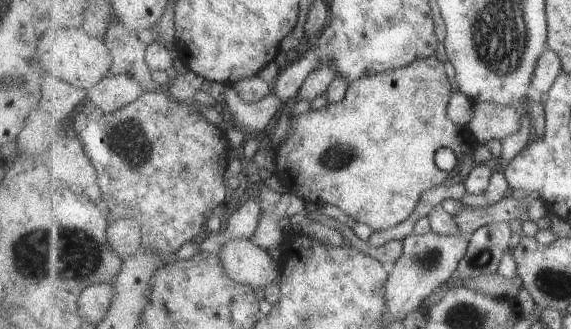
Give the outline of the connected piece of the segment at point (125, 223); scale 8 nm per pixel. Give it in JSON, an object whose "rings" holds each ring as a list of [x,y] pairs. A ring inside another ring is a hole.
{"rings":[[[122,217],[118,221],[111,221],[108,241],[111,242],[112,249],[115,249],[123,261],[126,261],[138,253],[144,241],[144,231],[136,219]]]}

